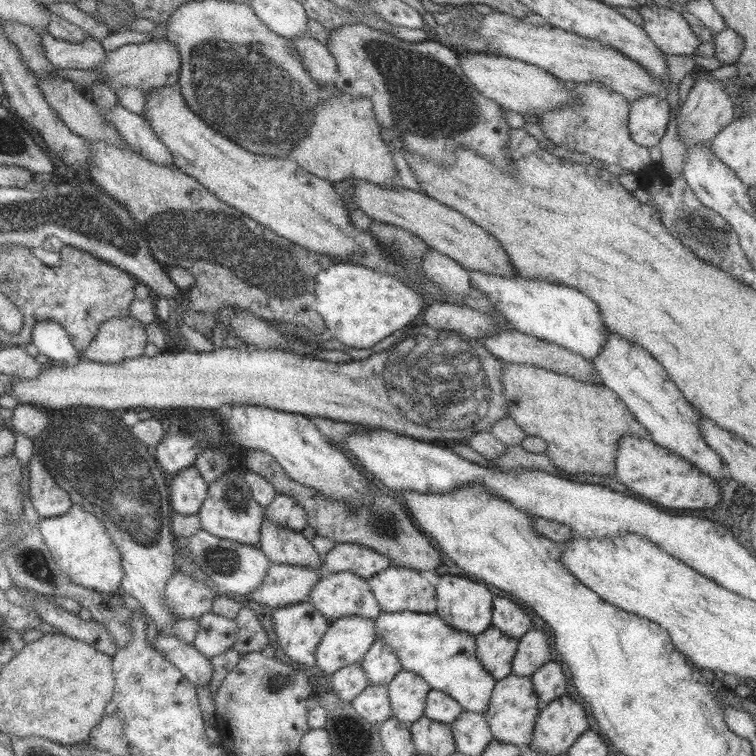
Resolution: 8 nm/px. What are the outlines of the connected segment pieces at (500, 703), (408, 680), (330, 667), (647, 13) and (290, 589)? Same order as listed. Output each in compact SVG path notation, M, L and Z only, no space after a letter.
M510 673L510 676L496 681L494 689L492 689L490 705L488 705L488 709L484 711L483 715L488 720L488 726L492 730L494 740L525 748L530 746L530 741L532 741L534 725L536 725L541 707L542 704L536 690L534 690L532 678Z
M402 669L387 686L394 718L411 725L425 715L431 688L422 676Z
M342 616L330 621L316 648L316 665L325 674L361 662L377 640L376 622L362 616Z
M642 5L637 8L644 23L642 28L646 30L652 42L665 54L680 55L694 55L696 48L700 46L700 38L692 31L690 24L682 17L682 13L678 12L672 7L660 7L657 5Z
M272 563L264 581L256 587L249 599L271 609L298 604L308 600L312 587L325 573L324 564L320 569L310 571L304 566Z

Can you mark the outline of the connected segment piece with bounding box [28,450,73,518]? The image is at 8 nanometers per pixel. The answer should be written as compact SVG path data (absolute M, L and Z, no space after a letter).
M42 450L33 456L29 464L29 496L40 518L52 518L68 514L73 502L70 494L54 482L50 469L42 457Z

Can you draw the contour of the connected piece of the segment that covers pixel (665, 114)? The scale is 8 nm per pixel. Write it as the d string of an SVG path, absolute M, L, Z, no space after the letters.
M646 94L630 105L629 131L636 144L652 148L660 144L670 122L670 105L660 95Z

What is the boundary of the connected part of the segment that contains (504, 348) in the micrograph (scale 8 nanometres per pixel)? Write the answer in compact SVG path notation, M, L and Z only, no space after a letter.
M502 331L502 333L494 333L494 335L486 335L481 338L481 344L488 348L489 352L495 356L498 361L507 363L530 363L536 367L552 370L554 372L570 375L579 381L594 382L594 370L592 362L586 358L580 357L577 353L569 352L551 341L542 341L539 338L518 332Z

